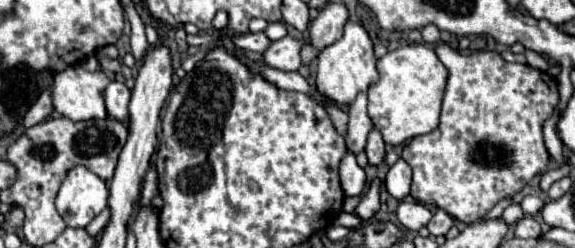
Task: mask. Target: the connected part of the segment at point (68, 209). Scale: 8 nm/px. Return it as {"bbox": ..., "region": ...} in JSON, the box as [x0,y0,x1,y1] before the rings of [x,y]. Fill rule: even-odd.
{"bbox":[55,166,107,228],"region":[[[77,166],[63,180],[55,206],[67,226],[85,228],[107,206],[107,196],[107,184],[85,166]]]}

